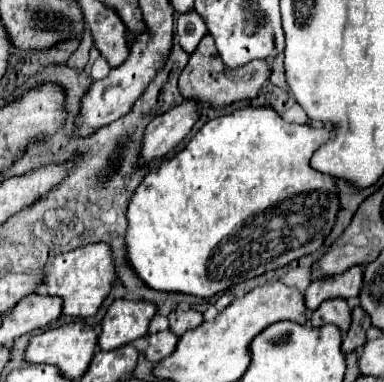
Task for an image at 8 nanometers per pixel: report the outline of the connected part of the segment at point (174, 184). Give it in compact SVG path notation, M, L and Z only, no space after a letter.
M269 104L257 106L257 108L245 106L227 116L217 116L217 118L209 120L207 124L203 124L201 130L189 140L189 144L179 154L165 160L159 168L149 172L143 178L143 182L139 184L139 188L135 190L135 194L131 196L129 210L127 210L127 220L129 220L129 232L127 232L129 254L127 256L129 256L129 262L133 264L135 272L141 276L141 280L147 286L151 286L155 290L183 292L183 294L195 294L201 298L209 298L217 292L231 288L233 284L239 284L249 278L257 278L269 270L283 268L289 262L299 260L301 256L317 252L335 226L337 212L339 212L339 192L337 192L337 178L321 174L319 170L313 170L309 166L309 160L311 160L313 152L317 150L317 146L325 144L333 134L337 134L337 130L333 130L333 126L325 126L325 124L313 126L311 122L305 122L305 124L287 122Z

